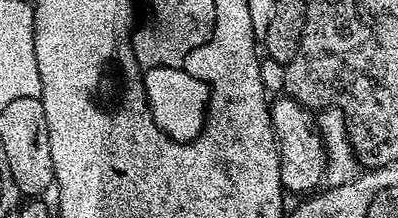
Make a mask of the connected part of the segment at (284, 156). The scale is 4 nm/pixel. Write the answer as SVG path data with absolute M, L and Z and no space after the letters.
M279 95L276 101L274 98L270 102L270 107L275 141L279 144L279 166L284 190L288 194L303 193L299 195L307 195L318 190L324 180L327 153L322 136L316 129L316 118L312 110L306 109L304 105L299 105L292 97L286 95Z

